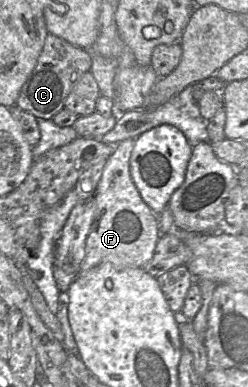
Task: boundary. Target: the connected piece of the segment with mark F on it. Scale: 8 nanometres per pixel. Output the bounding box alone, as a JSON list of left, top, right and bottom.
[80,138,160,272]

